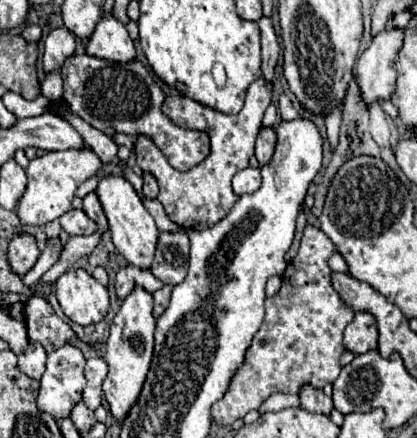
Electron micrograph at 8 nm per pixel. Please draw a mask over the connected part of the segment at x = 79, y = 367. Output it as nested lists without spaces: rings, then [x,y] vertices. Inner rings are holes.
[[[66,343],[64,347],[52,351],[48,355],[48,363],[46,363],[46,371],[40,379],[40,393],[38,393],[38,409],[40,411],[46,411],[50,413],[54,419],[64,419],[70,415],[72,407],[80,401],[82,397],[82,389],[86,385],[86,379],[84,379],[84,365],[86,365],[86,359],[84,359],[84,353],[72,345],[72,343]]]

